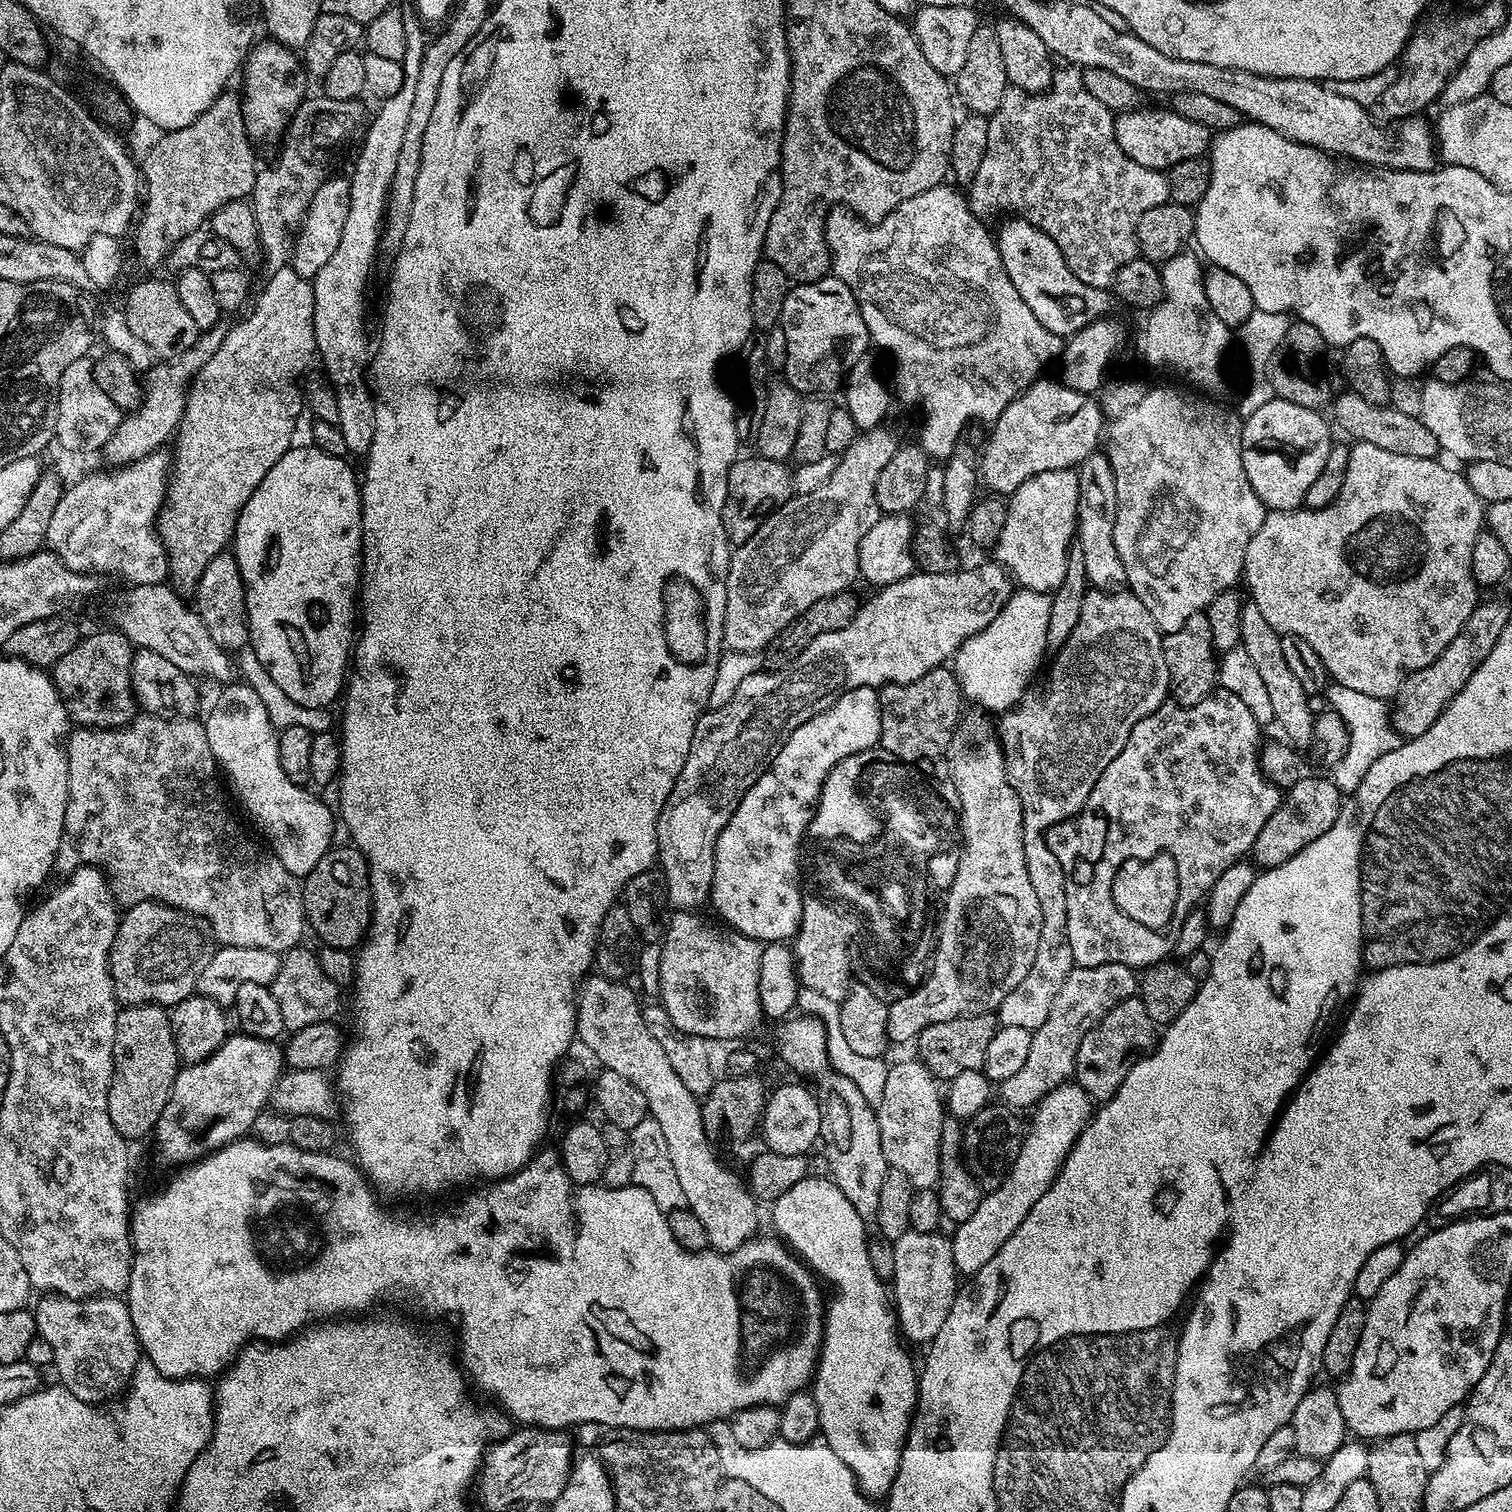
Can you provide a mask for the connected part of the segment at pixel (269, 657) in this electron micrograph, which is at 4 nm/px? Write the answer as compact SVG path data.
M315 446L288 449L258 490L242 506L236 523L234 555L246 590L250 647L282 691L294 702L328 708L341 699L350 672L350 657L358 636L358 593L362 575L360 484L343 456L331 456Z

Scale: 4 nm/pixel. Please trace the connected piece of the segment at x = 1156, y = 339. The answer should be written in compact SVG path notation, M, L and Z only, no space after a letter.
M1181 254L1164 261L1160 268L1160 276L1164 294L1155 308L1147 313L1148 329L1144 332L1144 356L1156 368L1165 368L1172 376L1185 380L1193 389L1204 394L1216 392L1224 384L1224 372L1220 363L1224 360L1224 351L1228 343L1233 343L1233 333L1226 326L1226 322L1218 319L1218 314L1210 310L1210 302L1206 302L1206 286L1204 285L1205 269L1200 268L1201 261L1195 255Z

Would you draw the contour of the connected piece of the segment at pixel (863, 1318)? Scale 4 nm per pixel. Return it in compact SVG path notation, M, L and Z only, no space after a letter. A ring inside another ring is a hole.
M816 1174L809 1175L808 1179L798 1182L798 1186L790 1186L790 1190L786 1190L786 1194L782 1194L782 1198L778 1198L771 1205L771 1208L772 1224L776 1227L774 1229L775 1235L783 1240L827 1287L829 1284L836 1291L833 1296L830 1296L826 1304L824 1340L820 1344L820 1359L816 1361L814 1379L810 1384L810 1393L817 1402L818 1418L820 1419L819 1435L830 1446L830 1450L834 1450L834 1454L838 1454L838 1458L842 1458L842 1462L846 1462L846 1466L850 1466L850 1470L856 1476L858 1486L862 1489L865 1496L873 1498L887 1497L890 1486L900 1469L902 1450L908 1438L908 1429L912 1427L912 1417L916 1412L918 1368L917 1365L912 1365L912 1360L908 1357L907 1350L903 1348L905 1345L902 1343L902 1333L898 1327L893 1301L886 1291L885 1281L880 1280L878 1274L874 1274L874 1266L870 1266L870 1254L868 1253L870 1237L868 1237L867 1230L864 1229L867 1228L866 1222L862 1218L858 1218L858 1210L854 1210L854 1206L850 1206L846 1194L842 1194L842 1190L838 1190L838 1186L833 1180L830 1178L819 1180Z

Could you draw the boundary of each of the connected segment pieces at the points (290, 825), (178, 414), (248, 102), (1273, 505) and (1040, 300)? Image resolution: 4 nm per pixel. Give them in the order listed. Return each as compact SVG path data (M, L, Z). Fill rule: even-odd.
M232 682L221 688L224 689L213 702L208 720L203 721L219 771L226 780L228 775L241 806L264 831L272 855L290 870L290 874L306 877L333 847L333 809L317 793L315 796L307 792L309 789L305 785L286 778L286 770L282 770L282 762L278 762L278 730L270 722L262 698L243 682Z
M219 322L213 328L205 328L199 338L182 354L160 358L142 376L144 397L140 399L136 411L123 417L116 432L102 449L102 456L109 460L109 465L119 466L138 462L146 458L151 452L161 451L164 443L171 441L177 435L180 427L180 419L184 417L184 407L188 401L188 389L190 381L196 377L198 370L218 354L218 346L222 346L222 338L226 338L229 325Z
M257 43L242 65L244 92L242 91L240 110L244 115L248 137L257 145L275 145L283 137L292 115L300 109L300 101L306 96L304 84L300 81L302 64L297 53L284 44L267 43Z
M1266 402L1268 416L1272 412L1284 412L1284 420L1264 420L1264 412L1254 410L1242 424L1242 470L1246 470L1246 478L1250 478L1250 486L1254 486L1254 494L1263 502L1265 509L1294 510L1303 505L1306 490L1310 490L1318 474L1322 474L1322 466L1326 466L1326 454L1330 454L1334 443L1332 432L1323 420L1321 413L1315 408L1300 406L1292 408L1294 402L1273 404ZM1260 444L1268 444L1272 452L1264 456L1260 452Z
M1008 218L995 233L996 249L1000 252L1000 261L1010 278L1014 282L1014 290L1022 294L1022 302L1030 306L1034 318L1061 338L1073 336L1095 320L1107 317L1112 308L1113 297L1103 288L1086 286L1074 270L1064 260L1062 250L1041 228L1035 228L1030 221L1023 218Z

